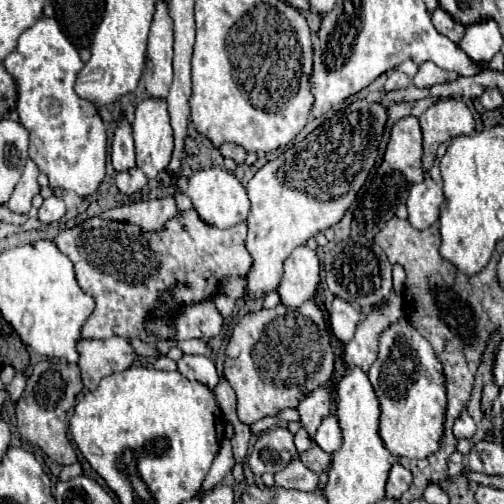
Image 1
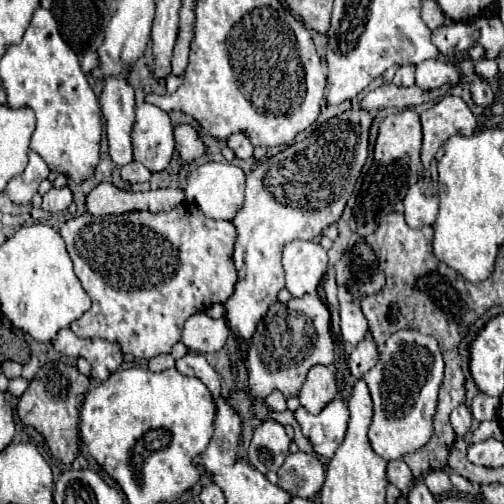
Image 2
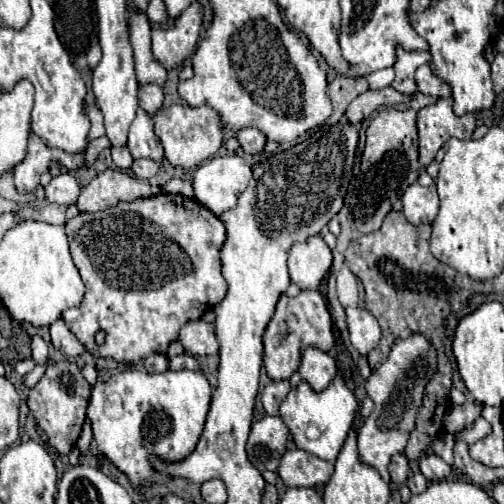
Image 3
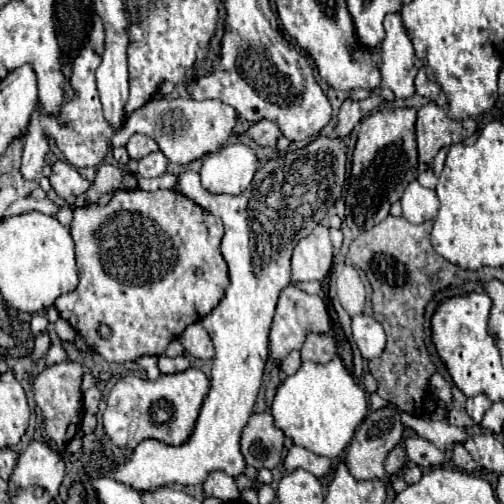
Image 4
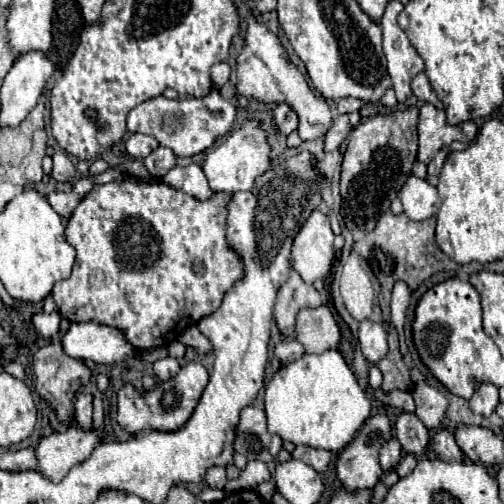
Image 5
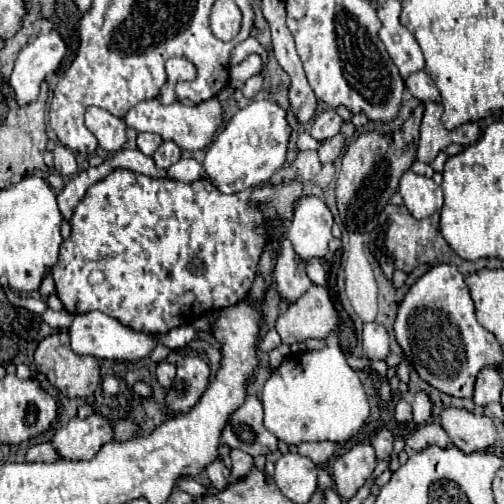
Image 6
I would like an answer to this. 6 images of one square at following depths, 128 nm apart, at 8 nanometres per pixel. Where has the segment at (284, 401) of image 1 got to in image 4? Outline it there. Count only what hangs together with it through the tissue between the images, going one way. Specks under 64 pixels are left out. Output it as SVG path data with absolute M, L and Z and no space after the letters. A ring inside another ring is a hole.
M290 284L280 292L274 322L272 322L272 328L270 328L270 358L274 360L274 364L280 366L280 362L292 350L300 350L310 332L314 332L314 334L328 334L330 332L330 316L328 316L326 304L320 296L306 294L306 292L294 288Z

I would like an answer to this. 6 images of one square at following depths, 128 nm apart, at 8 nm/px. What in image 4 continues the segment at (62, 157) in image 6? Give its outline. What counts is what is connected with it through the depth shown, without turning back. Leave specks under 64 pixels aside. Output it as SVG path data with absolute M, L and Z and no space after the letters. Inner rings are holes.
M56 162L52 166L50 186L60 198L64 198L66 202L74 202L76 196L80 196L88 190L90 182L84 180L74 166L70 166L66 162ZM136 174L136 178L138 178L138 184L142 190L172 190L178 184L178 178L174 174L164 174L164 176L152 178L152 180Z

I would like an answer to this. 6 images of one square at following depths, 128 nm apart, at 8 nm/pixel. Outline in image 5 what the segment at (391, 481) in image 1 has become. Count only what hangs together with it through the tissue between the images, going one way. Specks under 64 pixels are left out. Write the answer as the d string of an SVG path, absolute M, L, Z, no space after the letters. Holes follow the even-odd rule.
M396 438L388 440L388 444L384 444L384 448L380 450L380 466L384 472L390 472L396 468L396 464L402 458L402 446Z

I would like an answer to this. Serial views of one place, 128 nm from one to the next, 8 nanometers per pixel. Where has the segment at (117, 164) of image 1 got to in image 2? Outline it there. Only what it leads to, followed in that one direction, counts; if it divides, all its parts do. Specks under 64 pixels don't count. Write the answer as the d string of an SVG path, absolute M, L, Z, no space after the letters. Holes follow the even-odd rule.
M108 80L104 84L102 114L106 118L106 136L110 144L110 158L114 164L124 166L132 162L130 132L134 126L134 90L128 80Z

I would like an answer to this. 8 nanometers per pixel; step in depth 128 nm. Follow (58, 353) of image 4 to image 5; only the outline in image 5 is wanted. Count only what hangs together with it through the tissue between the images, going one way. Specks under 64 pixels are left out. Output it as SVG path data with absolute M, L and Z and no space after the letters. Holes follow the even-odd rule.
M94 322L72 324L62 336L62 350L72 358L98 364L114 364L136 356L136 350L124 340L120 330Z

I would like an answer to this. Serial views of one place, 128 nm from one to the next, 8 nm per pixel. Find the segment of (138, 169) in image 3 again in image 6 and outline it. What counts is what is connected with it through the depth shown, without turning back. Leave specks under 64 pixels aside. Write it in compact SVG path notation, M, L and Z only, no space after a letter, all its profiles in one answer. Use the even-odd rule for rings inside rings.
M162 142L160 148L152 154L152 160L158 168L170 168L180 160L180 148L172 142Z

